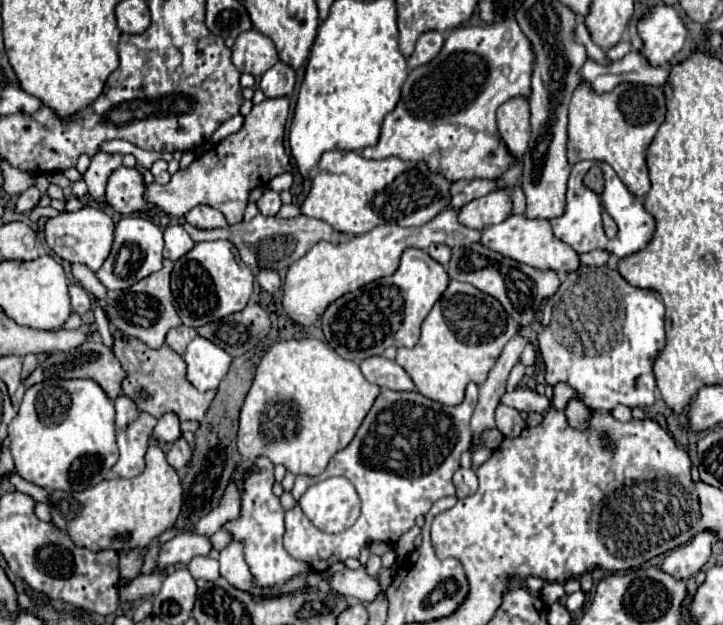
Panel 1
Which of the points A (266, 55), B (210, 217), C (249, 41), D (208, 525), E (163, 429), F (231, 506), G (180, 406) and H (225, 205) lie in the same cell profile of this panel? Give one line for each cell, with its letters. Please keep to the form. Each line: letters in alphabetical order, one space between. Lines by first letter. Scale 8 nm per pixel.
A C
B
D F
E
G
H

